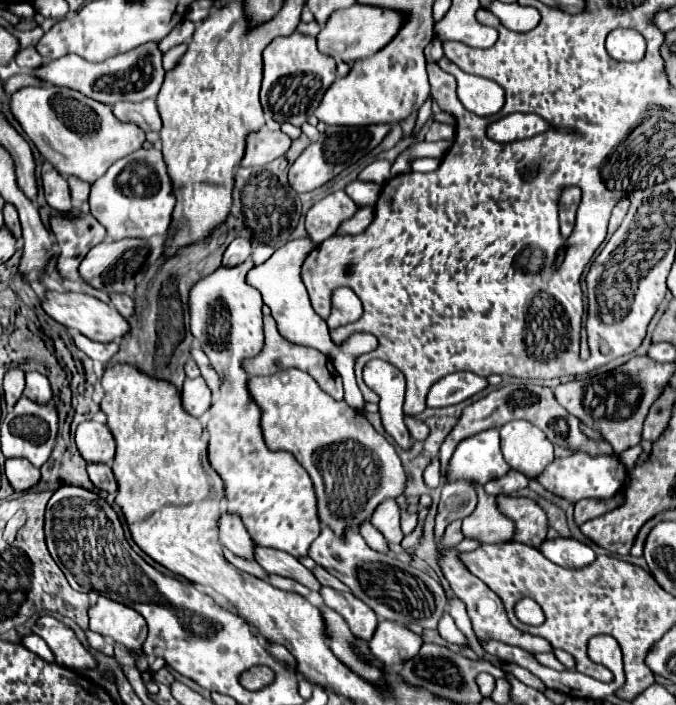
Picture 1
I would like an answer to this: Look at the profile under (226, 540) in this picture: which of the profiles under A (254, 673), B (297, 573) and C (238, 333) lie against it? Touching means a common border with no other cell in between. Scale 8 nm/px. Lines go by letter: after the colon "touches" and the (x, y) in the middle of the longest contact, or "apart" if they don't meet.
A: apart
B: touches (253, 551)
C: touches (242, 522)

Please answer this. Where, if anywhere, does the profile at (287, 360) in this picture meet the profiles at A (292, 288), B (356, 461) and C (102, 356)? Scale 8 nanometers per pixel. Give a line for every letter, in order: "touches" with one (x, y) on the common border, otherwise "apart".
A: touches (313, 349)
B: touches (303, 373)
C: apart

